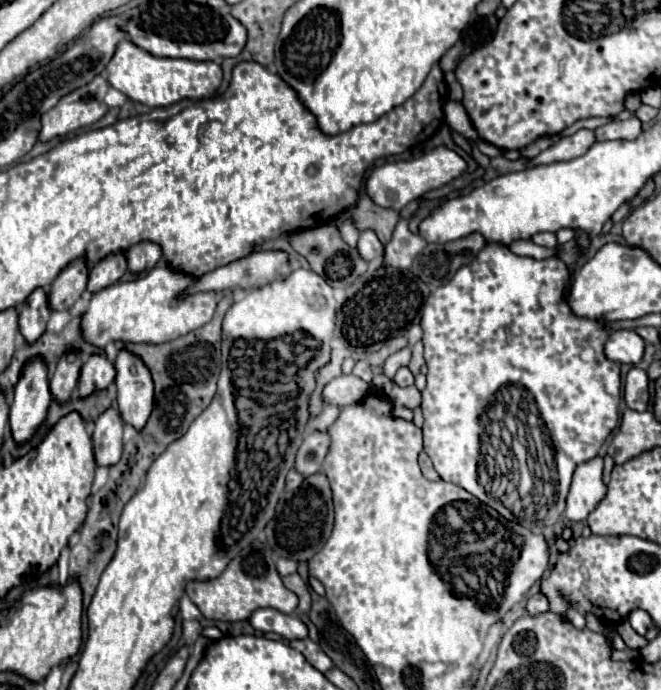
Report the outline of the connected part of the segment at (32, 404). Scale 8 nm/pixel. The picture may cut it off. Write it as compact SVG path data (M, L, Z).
M32 359L14 387L14 399L10 405L10 429L16 445L24 445L34 437L48 415L50 403L48 369L42 359Z

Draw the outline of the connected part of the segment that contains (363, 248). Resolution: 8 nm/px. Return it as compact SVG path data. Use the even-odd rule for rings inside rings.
M360 231L358 253L360 253L360 257L364 257L364 261L374 261L384 255L384 245L374 235L374 231Z

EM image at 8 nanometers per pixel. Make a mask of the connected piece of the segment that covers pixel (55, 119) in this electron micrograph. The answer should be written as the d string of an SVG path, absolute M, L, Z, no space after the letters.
M98 75L88 85L64 95L56 103L56 107L52 107L48 113L44 113L44 117L40 117L42 129L38 133L38 141L46 143L54 137L64 137L80 127L96 123L108 111L108 105L104 103L106 91L108 81Z

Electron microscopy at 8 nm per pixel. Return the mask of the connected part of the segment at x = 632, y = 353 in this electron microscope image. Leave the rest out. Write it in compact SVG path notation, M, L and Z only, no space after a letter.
M614 331L604 345L604 353L610 361L636 365L644 353L644 339L634 331Z

